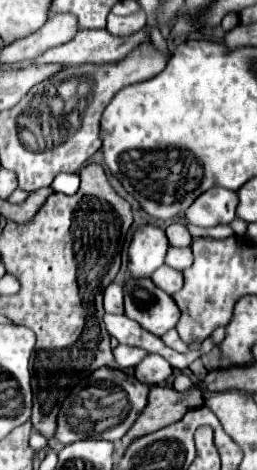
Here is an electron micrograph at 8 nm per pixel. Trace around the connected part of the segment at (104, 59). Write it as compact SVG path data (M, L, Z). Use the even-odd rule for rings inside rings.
M148 25L126 37L114 37L106 29L78 31L74 39L48 49L34 63L116 63L146 41L150 41Z

